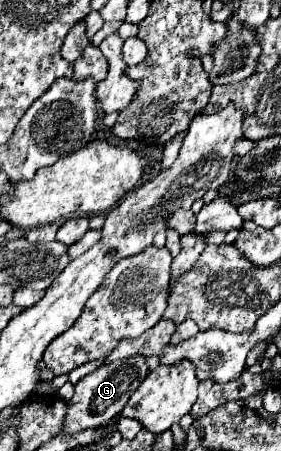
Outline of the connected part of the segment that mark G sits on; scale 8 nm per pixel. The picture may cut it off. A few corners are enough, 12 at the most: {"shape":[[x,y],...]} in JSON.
{"shape":[[141,355],[75,385],[61,433],[107,425],[147,377]]}

